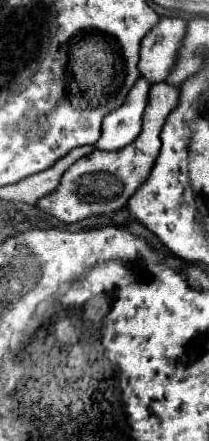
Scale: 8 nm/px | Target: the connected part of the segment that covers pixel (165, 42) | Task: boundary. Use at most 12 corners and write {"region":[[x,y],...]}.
{"region":[[165,17],[141,41],[141,77],[165,81],[187,23]]}

